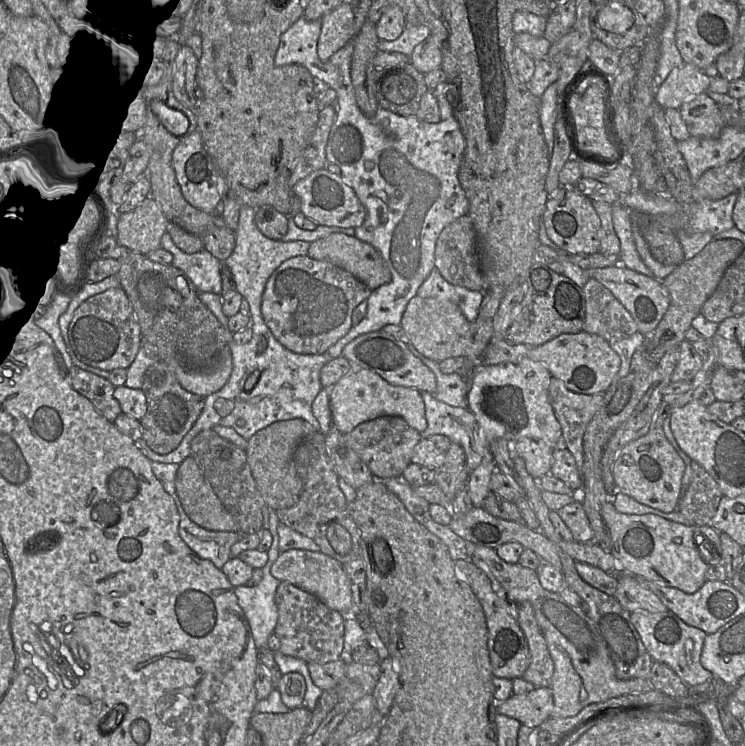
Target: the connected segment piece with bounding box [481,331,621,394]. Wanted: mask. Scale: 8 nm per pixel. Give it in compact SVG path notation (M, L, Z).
M585 331L562 334L540 346L513 345L504 339L492 338L483 354L481 365L514 363L525 357L543 363L553 377L570 391L580 394L604 394L616 379L621 366L620 356L607 340Z

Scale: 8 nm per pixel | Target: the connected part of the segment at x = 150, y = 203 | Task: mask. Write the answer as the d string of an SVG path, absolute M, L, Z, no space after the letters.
M147 197L134 210L117 214L117 242L128 251L147 254L161 246L168 220L157 202Z

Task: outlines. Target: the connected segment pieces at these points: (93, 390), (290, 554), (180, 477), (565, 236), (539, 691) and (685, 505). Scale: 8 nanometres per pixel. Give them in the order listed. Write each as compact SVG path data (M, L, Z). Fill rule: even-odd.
M74 365L67 369L67 377L72 388L89 399L97 412L110 422L122 413L113 395L115 387L108 379Z
M289 549L281 552L273 563L270 573L279 581L289 582L314 595L329 608L343 614L353 613L353 601L349 578L343 565L320 551Z
M192 456L180 464L175 477L176 493L191 521L211 531L238 532L238 525L222 505Z
M560 186L554 194L550 194L542 223L555 248L563 253L594 254L600 250L601 220L592 200L573 188Z
M537 687L523 694L512 694L508 699L497 702L497 713L518 720L531 728L551 716L553 696L551 687Z
M691 461L691 481L677 507L687 519L688 525L710 525L722 497L714 478L699 463Z

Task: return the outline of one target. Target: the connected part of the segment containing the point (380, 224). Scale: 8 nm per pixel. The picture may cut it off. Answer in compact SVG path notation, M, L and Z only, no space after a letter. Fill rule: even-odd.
M302 16L282 34L276 52L276 66L300 64L306 67L314 78L319 78L336 91L336 117L329 132L326 159L340 168L340 177L351 187L366 209L366 218L355 228L354 236L371 244L381 255L391 273L391 281L372 290L367 299L365 317L353 325L348 333L334 343L327 351L330 358L342 356L344 347L354 338L374 331L380 331L387 324L401 324L407 303L417 295L420 285L435 268L434 253L436 242L443 229L458 218L468 215L469 201L462 189L458 172L466 148L466 140L455 118L438 123L427 123L416 116L399 116L378 106L376 113L368 117L358 107L351 79L353 43L346 44L327 62L319 59L318 40L322 21L308 20Z

